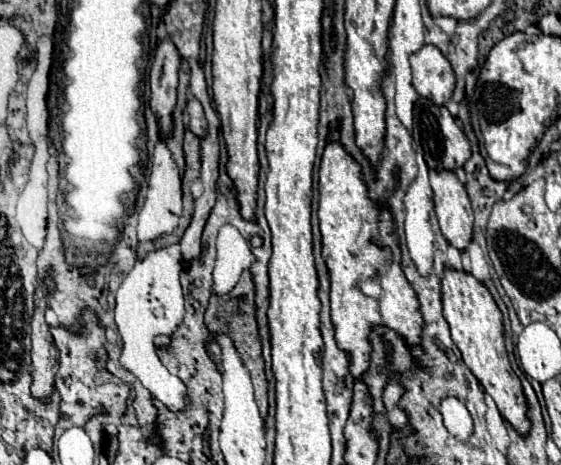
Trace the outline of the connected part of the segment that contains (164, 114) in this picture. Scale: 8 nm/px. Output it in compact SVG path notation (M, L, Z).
M166 34L164 38L160 38L160 44L158 44L156 56L154 56L154 64L150 70L150 90L152 90L150 106L158 116L162 136L168 136L172 130L170 116L176 106L178 66L180 66L178 48Z

